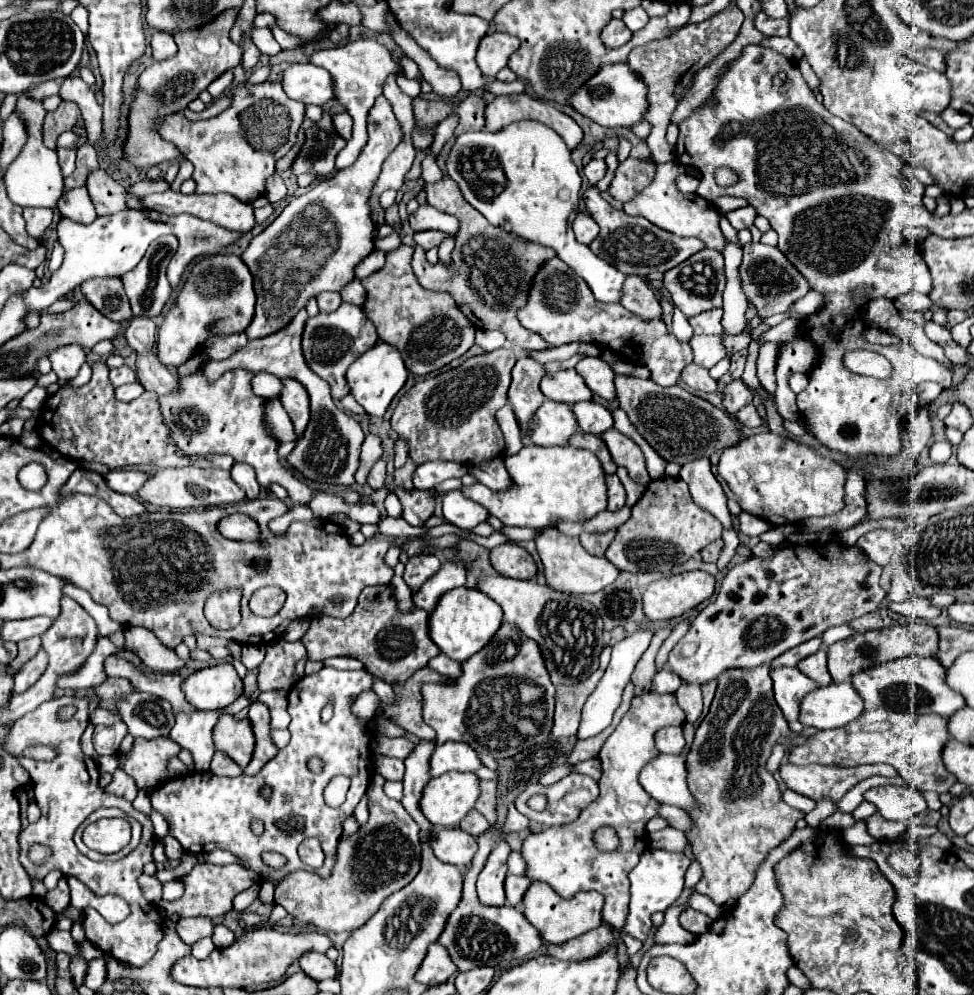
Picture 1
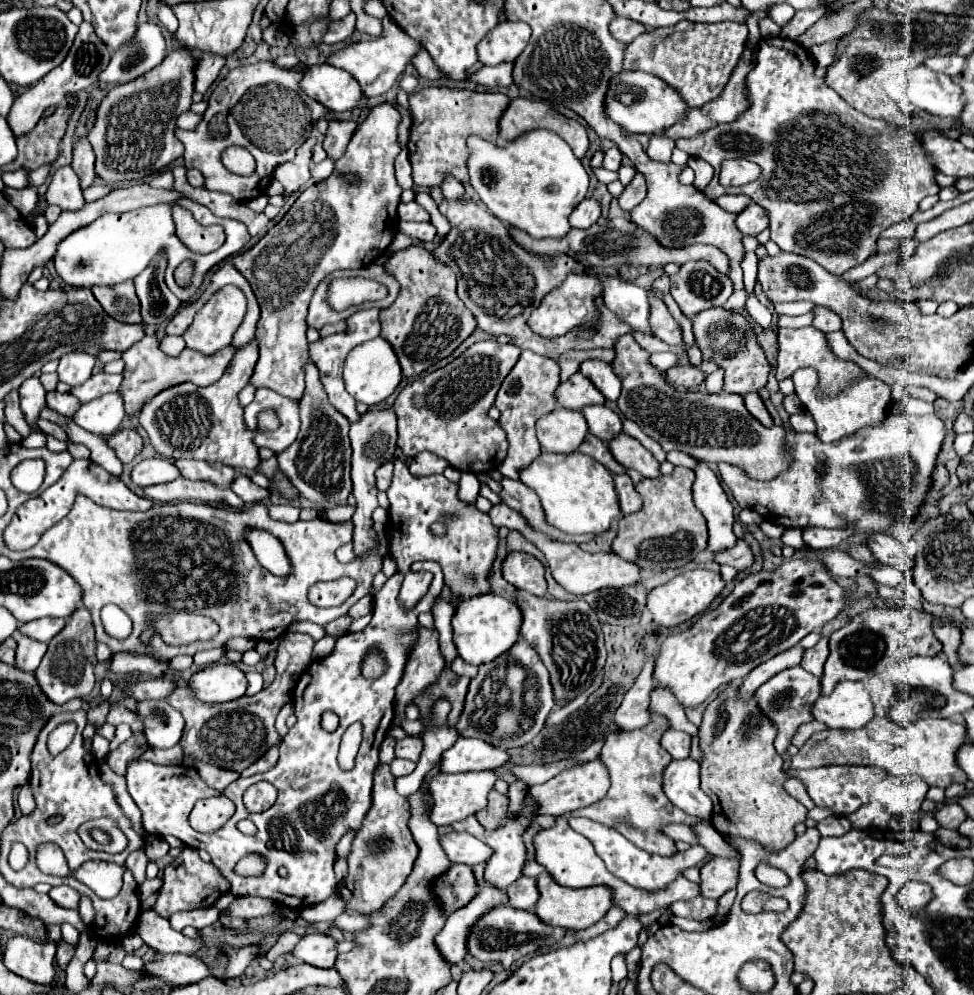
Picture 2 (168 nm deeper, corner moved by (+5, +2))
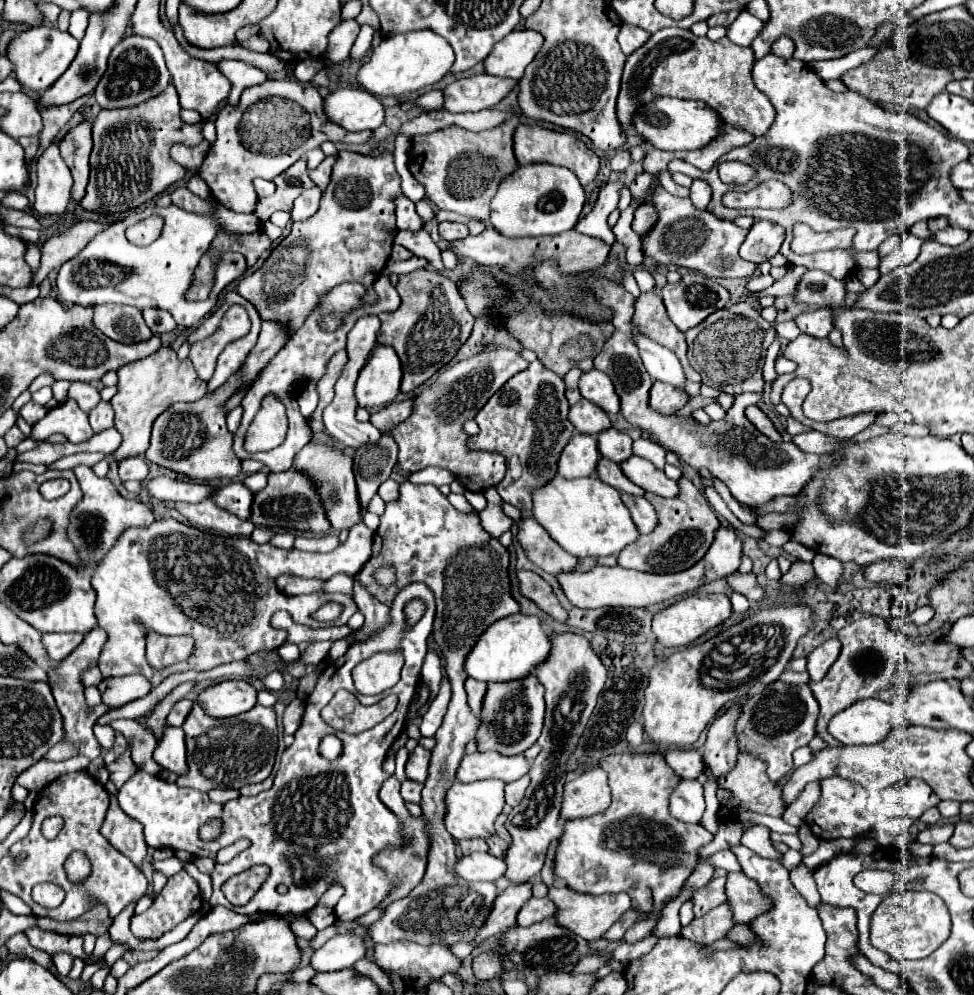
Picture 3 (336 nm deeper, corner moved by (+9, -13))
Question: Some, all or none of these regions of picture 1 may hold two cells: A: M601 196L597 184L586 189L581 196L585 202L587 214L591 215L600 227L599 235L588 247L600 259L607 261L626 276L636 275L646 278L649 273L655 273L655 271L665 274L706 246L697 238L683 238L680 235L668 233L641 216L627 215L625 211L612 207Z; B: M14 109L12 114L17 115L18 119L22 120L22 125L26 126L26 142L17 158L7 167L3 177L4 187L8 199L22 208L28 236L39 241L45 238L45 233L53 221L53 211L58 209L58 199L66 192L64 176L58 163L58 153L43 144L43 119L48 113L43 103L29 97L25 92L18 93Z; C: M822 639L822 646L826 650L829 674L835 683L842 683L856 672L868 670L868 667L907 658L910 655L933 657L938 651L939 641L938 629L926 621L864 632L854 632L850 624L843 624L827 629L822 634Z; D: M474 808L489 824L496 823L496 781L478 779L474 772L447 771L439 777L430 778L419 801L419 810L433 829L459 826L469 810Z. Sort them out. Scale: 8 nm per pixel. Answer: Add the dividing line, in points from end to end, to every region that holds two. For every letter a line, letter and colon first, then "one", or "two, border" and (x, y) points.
A: one
B: two, border (22, 208), (27, 206), (49, 207), (53, 210)
C: two, border (854, 632), (847, 638), (831, 643), (825, 649)
D: two, border (478, 779), (479, 794), (473, 804), (474, 807)

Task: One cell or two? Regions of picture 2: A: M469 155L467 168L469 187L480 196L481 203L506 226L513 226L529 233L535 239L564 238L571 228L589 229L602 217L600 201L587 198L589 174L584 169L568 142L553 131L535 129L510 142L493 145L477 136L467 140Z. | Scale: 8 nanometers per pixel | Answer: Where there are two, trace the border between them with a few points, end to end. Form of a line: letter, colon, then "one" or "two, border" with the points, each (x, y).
A: two, border (586, 198), (569, 215), (568, 222), (571, 227)

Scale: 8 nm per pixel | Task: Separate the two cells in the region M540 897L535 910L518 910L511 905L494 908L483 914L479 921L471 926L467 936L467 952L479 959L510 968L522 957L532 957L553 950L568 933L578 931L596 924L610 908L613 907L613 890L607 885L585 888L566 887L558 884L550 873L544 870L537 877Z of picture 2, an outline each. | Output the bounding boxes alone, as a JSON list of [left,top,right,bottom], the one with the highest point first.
[[535,870,613,931],[467,905,568,968]]

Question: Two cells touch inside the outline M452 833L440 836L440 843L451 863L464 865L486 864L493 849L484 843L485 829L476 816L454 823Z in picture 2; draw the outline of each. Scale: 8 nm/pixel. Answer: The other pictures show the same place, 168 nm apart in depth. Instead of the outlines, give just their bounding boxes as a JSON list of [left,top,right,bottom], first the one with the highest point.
[[451,816,485,839],[440,831,493,865]]

